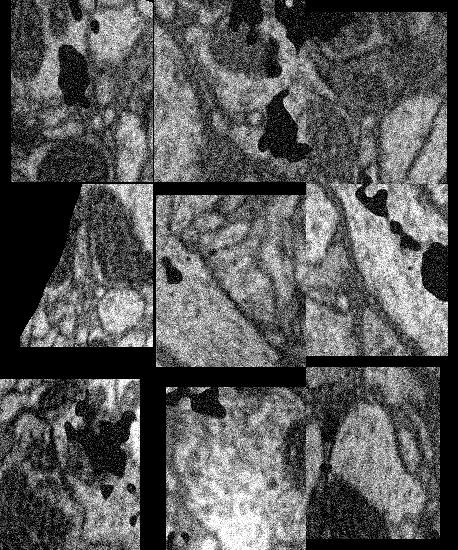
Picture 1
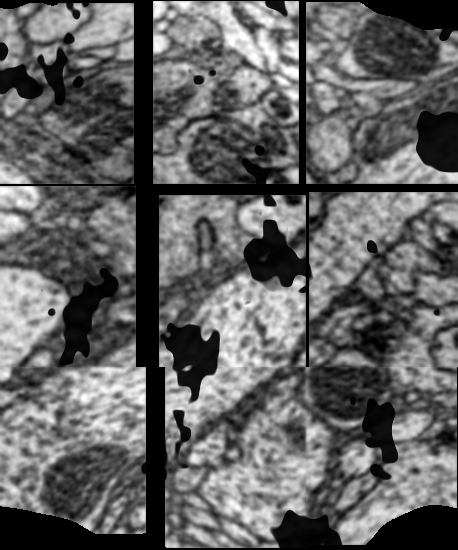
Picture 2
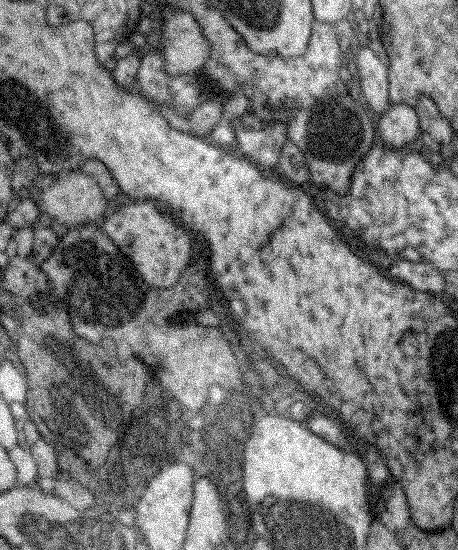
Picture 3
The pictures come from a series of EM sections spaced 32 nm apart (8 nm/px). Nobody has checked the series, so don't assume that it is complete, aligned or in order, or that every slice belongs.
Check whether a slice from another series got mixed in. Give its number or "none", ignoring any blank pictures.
none

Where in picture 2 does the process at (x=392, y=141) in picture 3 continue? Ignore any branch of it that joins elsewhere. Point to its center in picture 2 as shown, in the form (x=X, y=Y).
(x=357, y=460)

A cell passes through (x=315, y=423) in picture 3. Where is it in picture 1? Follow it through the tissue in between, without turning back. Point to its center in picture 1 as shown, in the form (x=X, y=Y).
(x=407, y=447)

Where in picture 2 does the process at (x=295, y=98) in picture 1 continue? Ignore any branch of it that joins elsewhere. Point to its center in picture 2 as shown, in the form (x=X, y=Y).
(x=291, y=459)

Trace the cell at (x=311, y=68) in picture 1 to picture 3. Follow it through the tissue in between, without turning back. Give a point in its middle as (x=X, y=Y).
(x=78, y=498)

